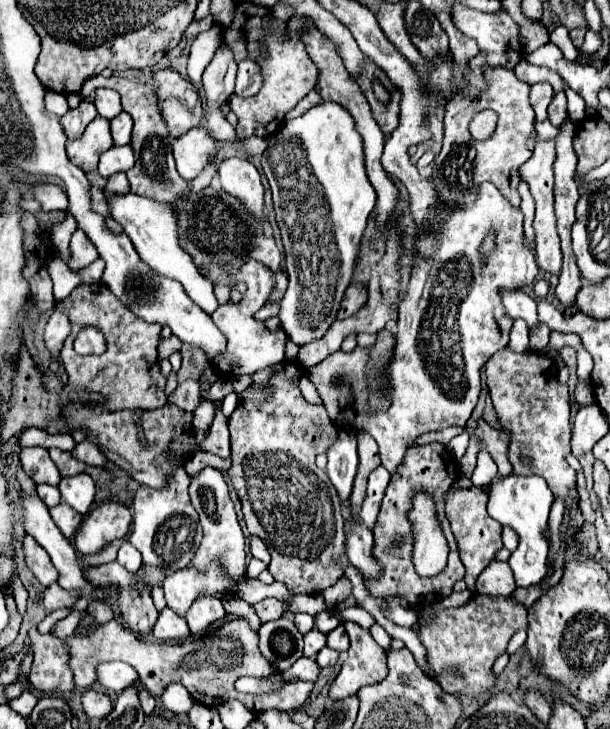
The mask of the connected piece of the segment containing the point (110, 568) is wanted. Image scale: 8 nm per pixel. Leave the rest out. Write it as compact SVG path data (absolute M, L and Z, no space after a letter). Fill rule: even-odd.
M117 561L107 563L107 565L99 565L99 567L89 567L89 569L85 569L83 575L93 587L117 583L121 589L125 589L127 585L131 587L131 579L135 577L133 573L127 573L127 569L123 569Z

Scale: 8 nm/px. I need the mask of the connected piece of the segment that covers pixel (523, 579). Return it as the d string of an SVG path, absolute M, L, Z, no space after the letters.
M507 475L499 477L489 485L489 501L487 501L487 511L489 515L499 521L501 525L511 527L519 535L519 547L511 553L509 557L509 567L515 575L517 587L531 587L537 585L545 577L545 561L547 561L547 551L549 545L543 539L543 529L547 527L549 519L549 509L553 503L553 493L549 491L545 479L539 475Z

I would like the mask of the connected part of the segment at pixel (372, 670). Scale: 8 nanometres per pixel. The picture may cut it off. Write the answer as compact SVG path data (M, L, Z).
M343 621L343 625L349 633L351 647L341 673L331 683L329 695L333 699L355 695L361 687L379 683L387 677L387 653L375 643L369 629L361 629L351 621Z

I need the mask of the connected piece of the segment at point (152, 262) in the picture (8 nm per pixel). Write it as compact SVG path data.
M127 193L127 195L109 195L107 197L107 205L109 205L109 213L111 217L125 229L125 233L129 235L129 239L133 241L139 257L159 275L177 279L189 297L193 297L193 301L203 307L206 313L213 313L217 309L217 299L213 295L213 283L207 281L195 267L193 259L189 257L189 253L185 253L179 247L179 239L177 239L177 215L175 209L171 205L165 203L157 203L153 199L135 195L135 193Z

